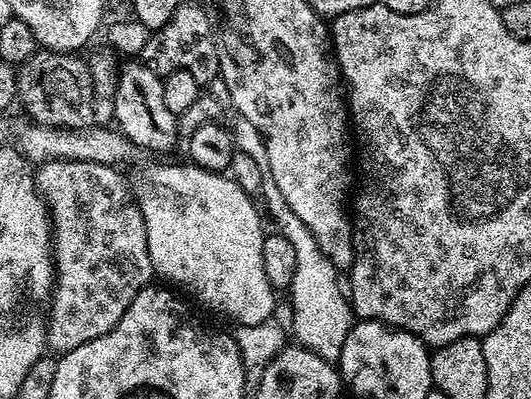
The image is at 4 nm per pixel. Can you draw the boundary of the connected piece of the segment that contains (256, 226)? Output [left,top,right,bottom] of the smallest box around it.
[129,163,277,326]

